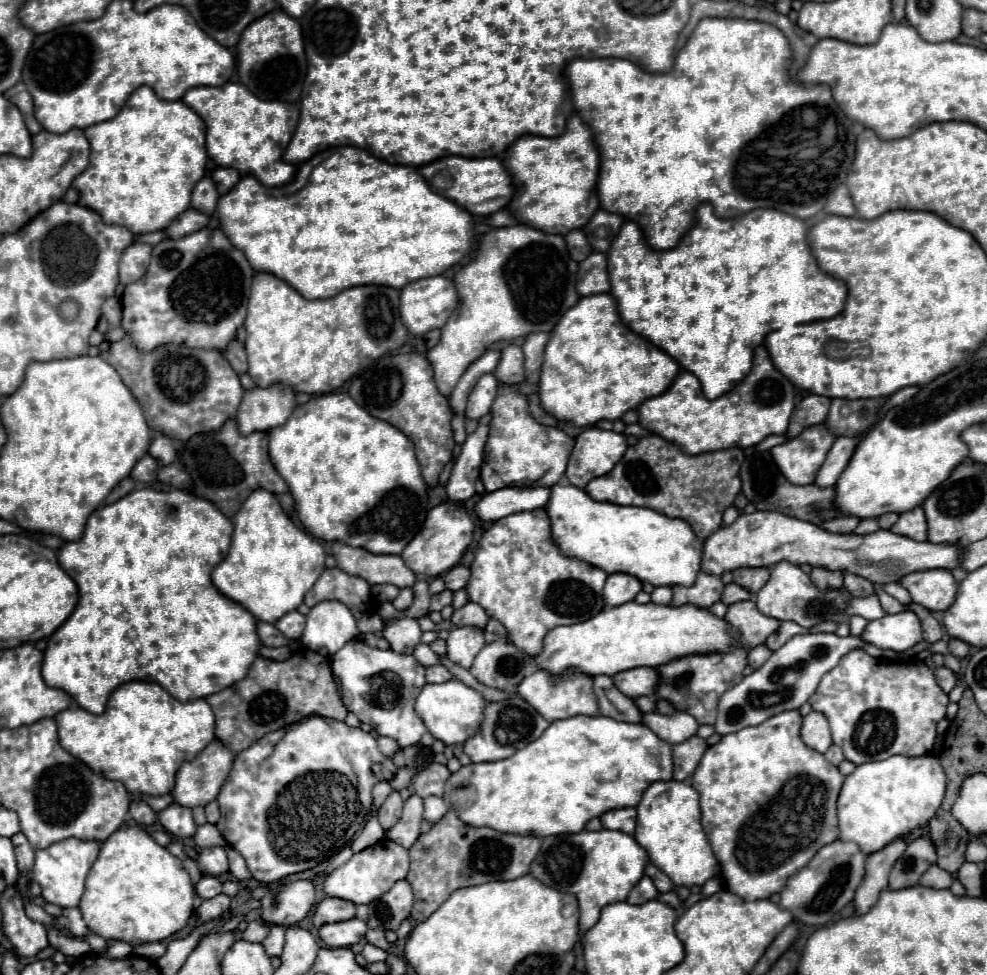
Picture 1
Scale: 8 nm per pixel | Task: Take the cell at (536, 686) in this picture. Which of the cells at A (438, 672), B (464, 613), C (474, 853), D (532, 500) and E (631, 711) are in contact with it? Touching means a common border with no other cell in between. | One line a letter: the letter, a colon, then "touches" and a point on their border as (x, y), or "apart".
A: apart
B: apart
C: apart
D: apart
E: touches (595, 695)

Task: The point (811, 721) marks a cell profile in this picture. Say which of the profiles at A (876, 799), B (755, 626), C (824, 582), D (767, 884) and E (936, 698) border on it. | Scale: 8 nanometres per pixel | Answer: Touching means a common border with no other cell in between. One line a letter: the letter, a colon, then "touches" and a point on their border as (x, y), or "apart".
A: apart
B: apart
C: apart
D: touches (803, 740)
E: touches (827, 721)

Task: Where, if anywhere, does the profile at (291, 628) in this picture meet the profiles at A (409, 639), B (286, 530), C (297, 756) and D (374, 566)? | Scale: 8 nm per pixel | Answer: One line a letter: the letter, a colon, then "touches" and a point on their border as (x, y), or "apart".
A: apart
B: touches (285, 614)
C: apart
D: apart

